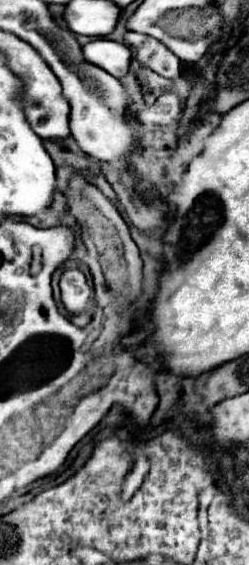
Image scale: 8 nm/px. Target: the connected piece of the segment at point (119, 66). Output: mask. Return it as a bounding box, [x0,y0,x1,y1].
[84,38,132,78]

